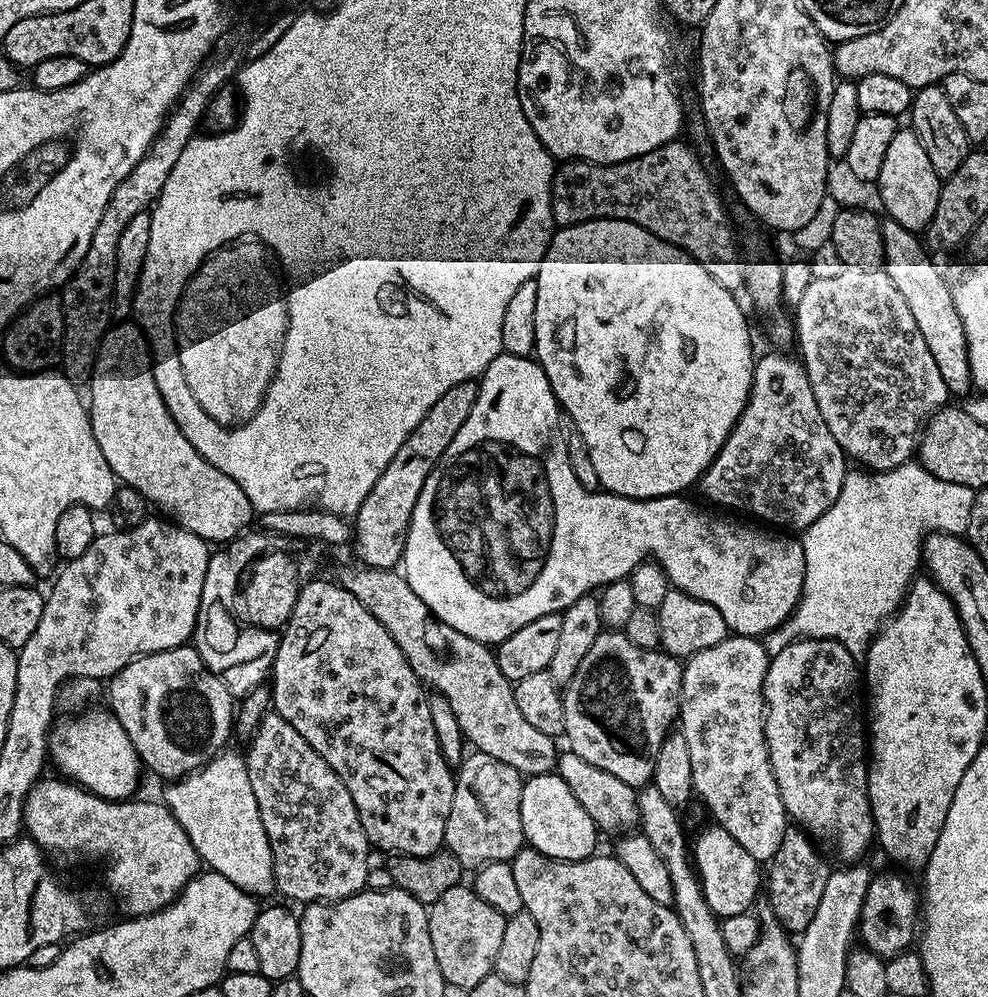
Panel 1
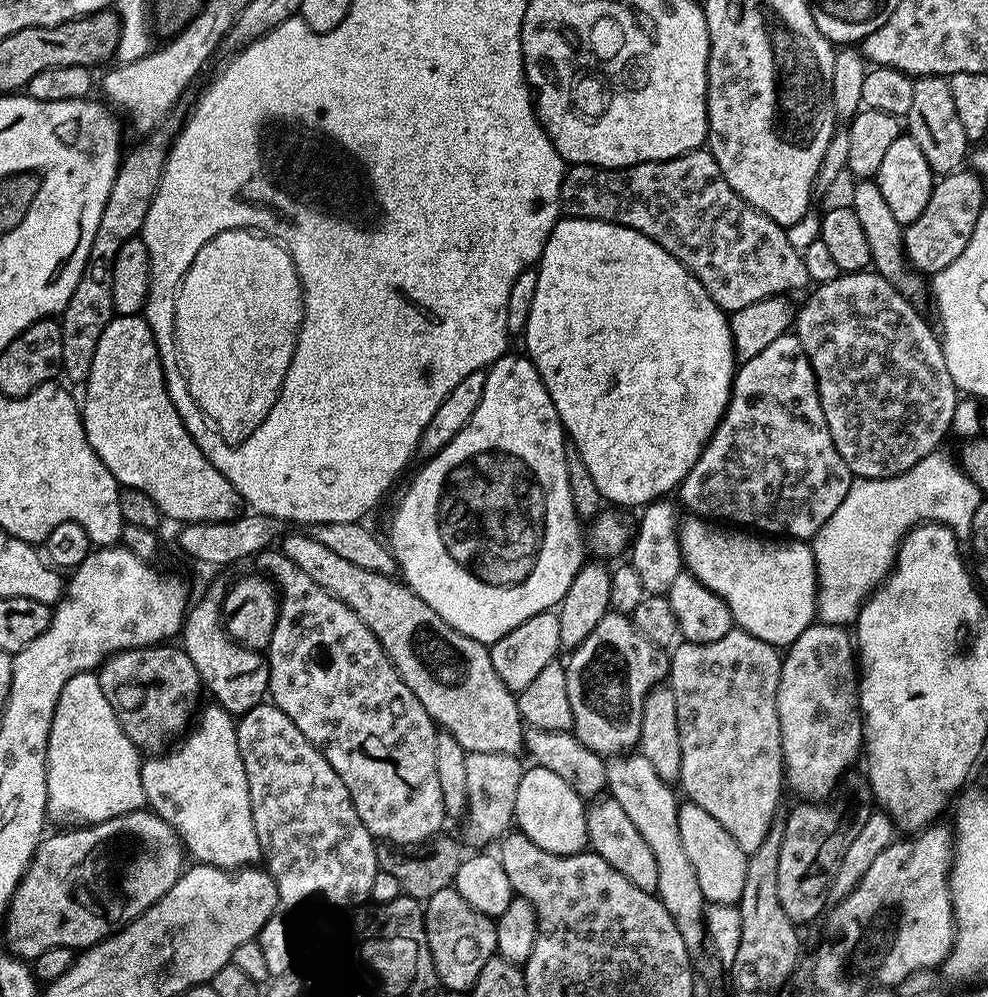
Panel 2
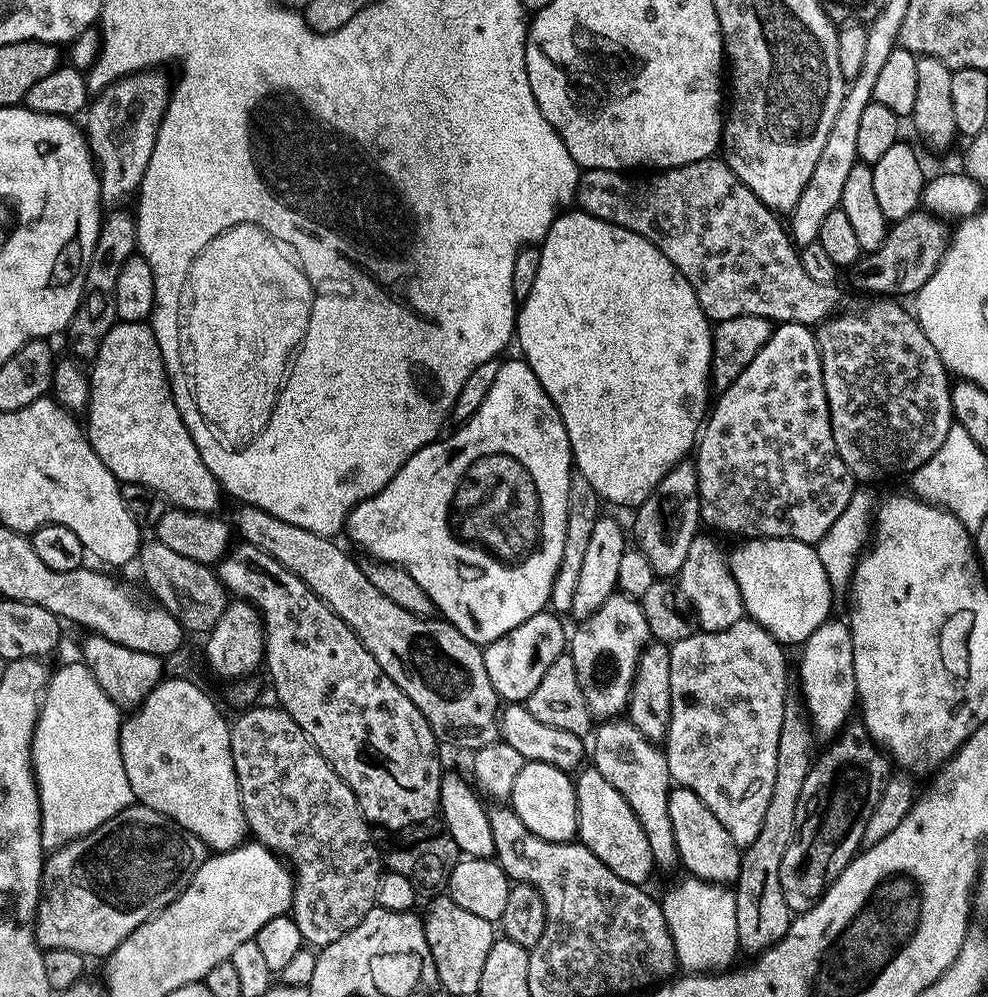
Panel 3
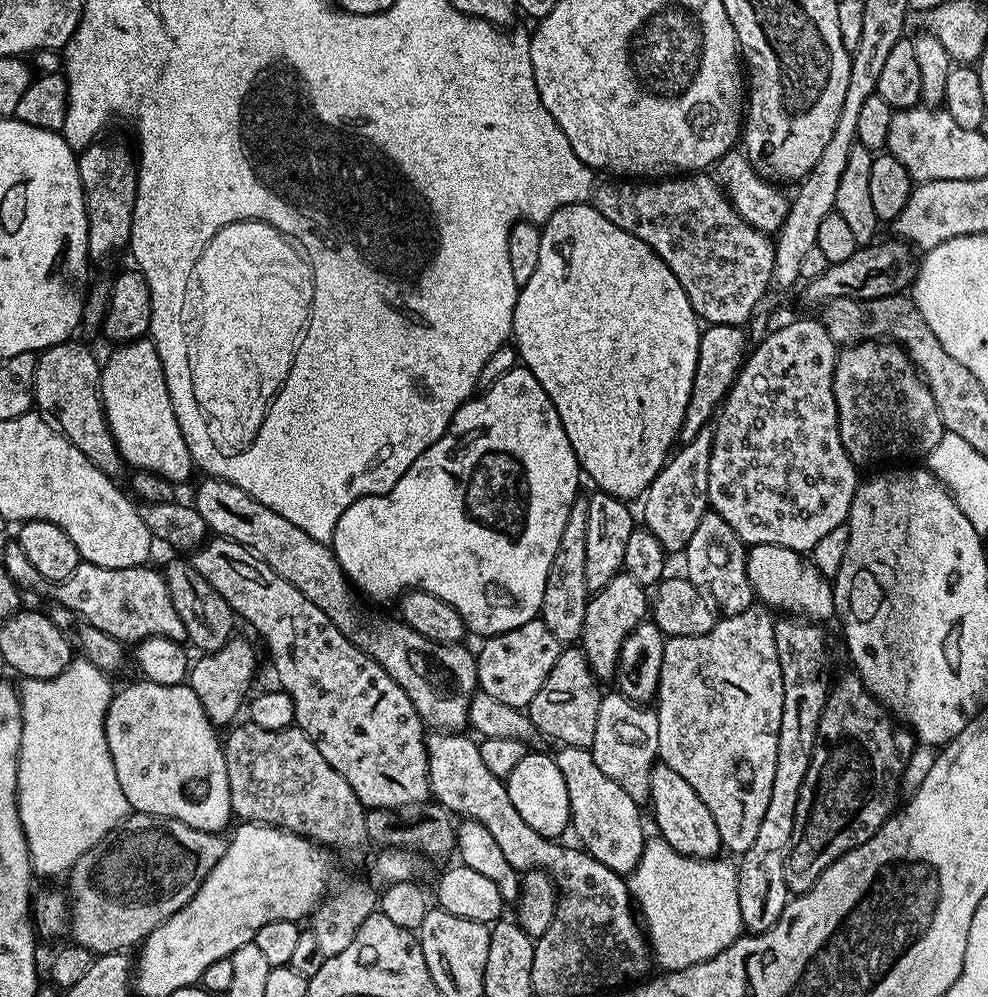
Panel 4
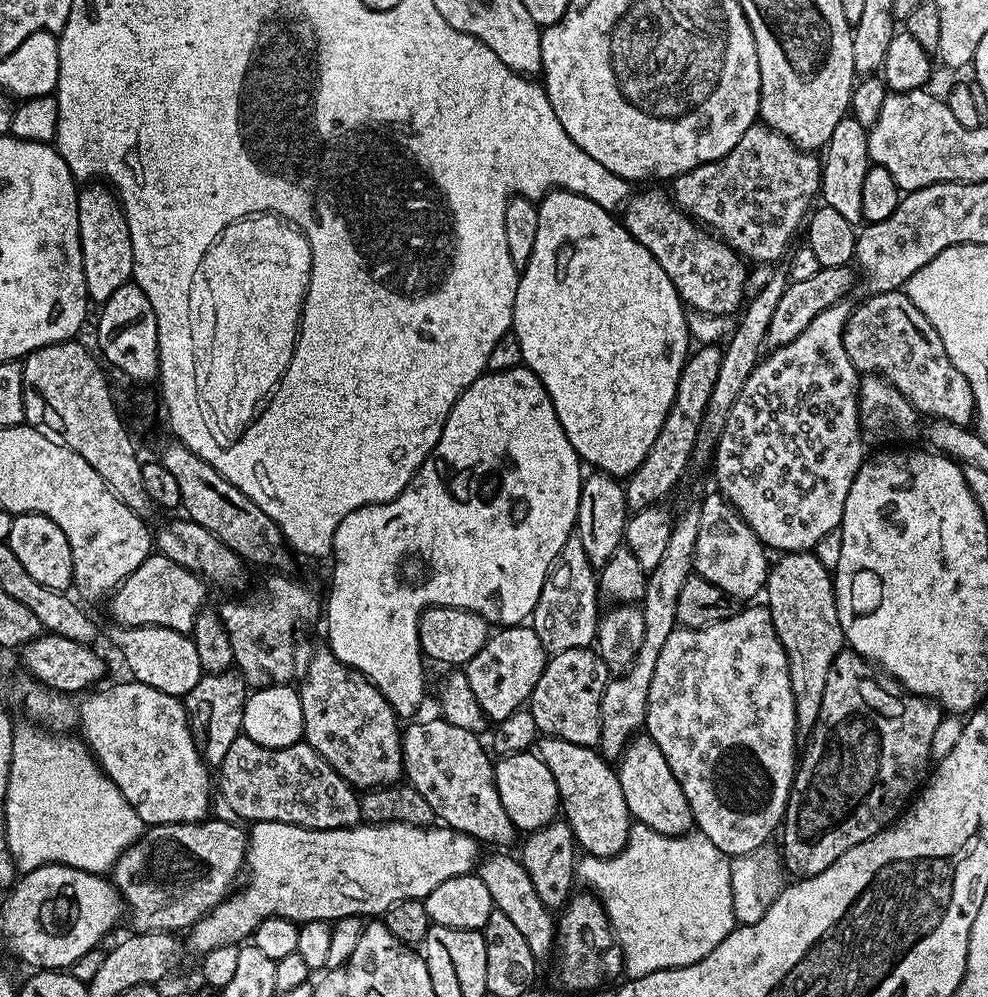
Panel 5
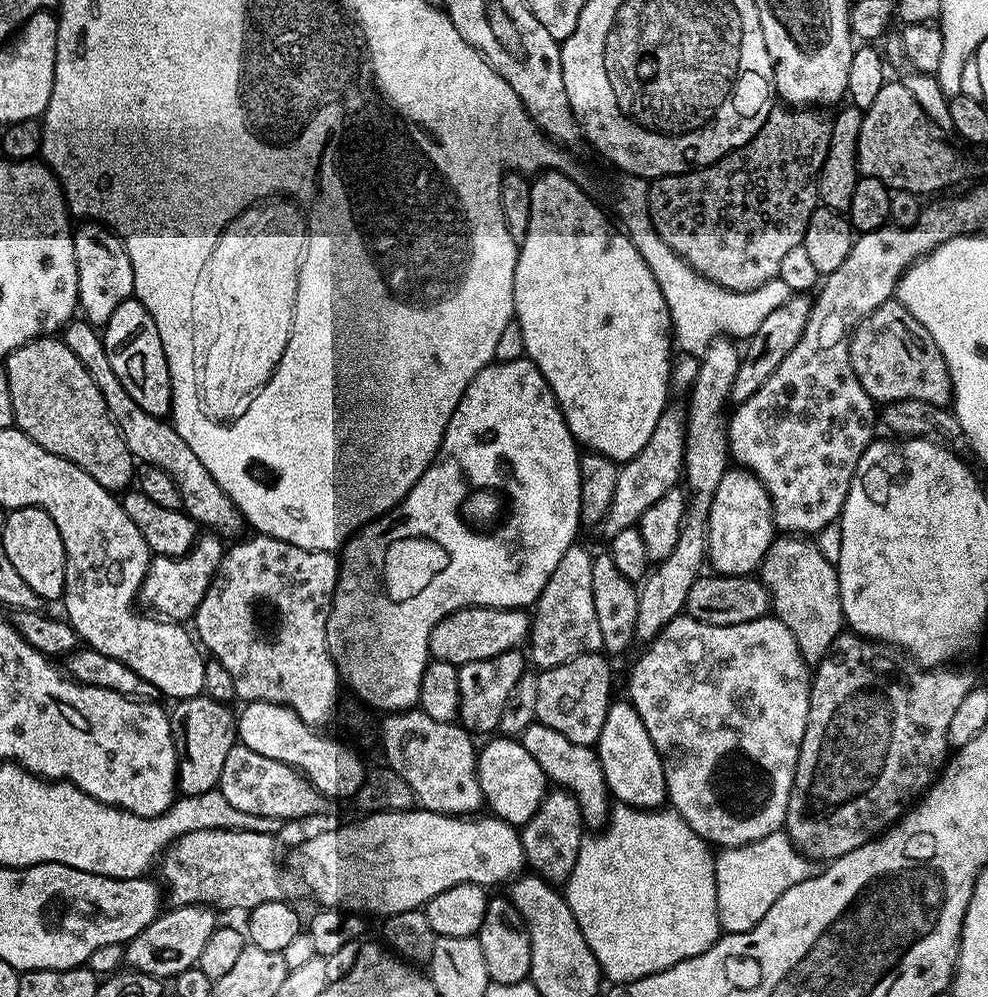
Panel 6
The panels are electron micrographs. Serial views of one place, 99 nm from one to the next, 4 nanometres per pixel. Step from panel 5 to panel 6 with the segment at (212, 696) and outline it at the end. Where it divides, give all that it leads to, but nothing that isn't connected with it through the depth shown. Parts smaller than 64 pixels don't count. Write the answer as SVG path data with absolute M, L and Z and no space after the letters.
M201 694L175 701L170 708L172 739L176 741L176 787L183 795L206 794L222 778L226 754L238 743L235 711L222 701Z

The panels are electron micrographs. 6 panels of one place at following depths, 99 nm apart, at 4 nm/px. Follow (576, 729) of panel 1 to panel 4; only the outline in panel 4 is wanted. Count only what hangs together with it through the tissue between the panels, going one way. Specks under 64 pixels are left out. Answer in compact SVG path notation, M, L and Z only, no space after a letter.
M625 571L619 572L602 590L591 593L586 606L586 622L584 633L578 641L579 647L584 649L584 657L595 674L597 681L611 681L616 674L618 666L618 654L622 650L622 642L634 630L634 626L645 623L650 616L649 593L630 574Z

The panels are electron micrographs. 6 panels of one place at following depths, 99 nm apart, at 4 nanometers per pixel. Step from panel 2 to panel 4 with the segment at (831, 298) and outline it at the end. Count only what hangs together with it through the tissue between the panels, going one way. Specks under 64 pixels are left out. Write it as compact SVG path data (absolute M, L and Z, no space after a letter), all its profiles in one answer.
M865 340L859 344L849 344L839 349L836 357L836 369L834 370L834 382L832 383L834 398L836 399L836 409L838 410L838 430L842 438L842 446L848 451L848 457L853 464L863 466L863 464L884 464L887 460L896 460L892 462L912 462L915 456L927 458L930 450L938 446L938 442L944 433L944 423L942 414L938 414L938 406L932 397L932 390L928 386L928 381L923 379L908 353L895 342L877 342L874 340Z

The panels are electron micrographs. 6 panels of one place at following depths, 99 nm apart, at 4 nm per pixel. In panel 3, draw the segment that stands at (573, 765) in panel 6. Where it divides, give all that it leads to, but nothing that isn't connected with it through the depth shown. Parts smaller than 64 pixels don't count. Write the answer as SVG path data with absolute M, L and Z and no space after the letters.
M585 767L575 777L574 783L579 843L588 847L603 864L610 866L610 870L614 870L618 878L631 884L647 885L647 880L654 873L650 842L646 842L646 834L642 831L638 818L634 818L630 802L626 802L626 798L622 798L622 794L618 794L618 790L614 790L614 786L610 786L610 782L606 782L606 778L602 778L602 774L598 774L594 767Z

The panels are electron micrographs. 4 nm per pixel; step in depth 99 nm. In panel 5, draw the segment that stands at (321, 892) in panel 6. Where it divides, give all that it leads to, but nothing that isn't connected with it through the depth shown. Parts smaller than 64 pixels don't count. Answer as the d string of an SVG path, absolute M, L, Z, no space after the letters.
M257 820L251 825L250 831L248 832L248 854L246 857L246 880L248 876L248 885L246 885L244 889L241 887L239 890L233 891L231 894L225 896L221 904L214 906L209 912L205 913L196 924L192 925L190 931L187 933L187 936L189 935L188 940L192 943L192 948L197 954L203 954L214 950L218 946L226 946L227 944L239 945L241 942L247 941L257 926L271 916L294 920L299 925L310 922L311 920L335 922L347 916L380 918L402 900L423 901L430 894L430 890L435 890L438 886L442 886L442 882L447 882L450 878L469 875L469 873L477 867L478 859L476 860L476 855L478 855L480 851L482 851L481 845L473 836L468 836L465 832L456 832L453 828L447 826L419 828L413 824L398 824L395 822L361 822L357 824L355 828L318 830L317 828L303 828L297 824Z

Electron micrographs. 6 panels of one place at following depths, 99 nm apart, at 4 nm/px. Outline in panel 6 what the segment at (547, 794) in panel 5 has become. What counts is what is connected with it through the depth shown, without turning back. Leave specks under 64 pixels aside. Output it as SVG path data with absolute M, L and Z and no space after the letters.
M501 735L492 739L496 740L490 741L485 748L481 747L476 758L476 773L484 803L491 815L505 820L507 824L522 826L530 822L538 806L542 806L542 798L549 791L550 781L544 775L542 766L530 758L526 746L522 746L519 739Z

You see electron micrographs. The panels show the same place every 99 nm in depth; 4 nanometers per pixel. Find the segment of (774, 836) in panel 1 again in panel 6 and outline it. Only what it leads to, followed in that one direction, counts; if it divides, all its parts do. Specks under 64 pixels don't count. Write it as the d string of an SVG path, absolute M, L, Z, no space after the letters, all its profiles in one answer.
M681 614L675 616L653 640L647 641L645 648L648 649L632 664L626 696L634 710L638 710L638 718L642 718L642 726L646 726L646 734L650 734L650 742L654 742L654 750L658 750L660 755L668 791L667 803L701 838L707 840L709 845L720 844L721 849L753 844L781 831L784 828L786 806L790 802L790 790L794 782L802 738L806 734L812 689L810 665L802 658L798 642L794 642L794 634L790 634L790 630L786 630L786 626L782 626L782 622L772 614L754 622L742 622L738 626L710 626L698 622L690 615Z

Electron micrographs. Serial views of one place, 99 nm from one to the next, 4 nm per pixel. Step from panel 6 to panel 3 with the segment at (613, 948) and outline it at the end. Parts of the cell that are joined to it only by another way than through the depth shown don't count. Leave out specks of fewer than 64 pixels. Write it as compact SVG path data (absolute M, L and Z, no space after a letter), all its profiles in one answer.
M684 878L665 896L662 907L679 967L688 974L715 974L733 963L740 948L736 929L736 893L731 887Z

